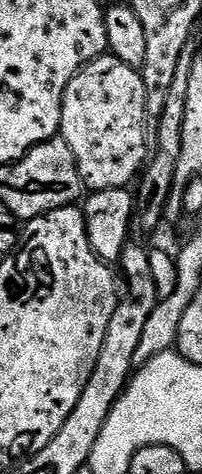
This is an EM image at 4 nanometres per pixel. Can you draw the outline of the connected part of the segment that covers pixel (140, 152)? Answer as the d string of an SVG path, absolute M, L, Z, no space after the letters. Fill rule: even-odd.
M110 56L88 62L65 88L61 137L69 144L80 183L88 191L121 190L136 181L149 154L147 95L142 73Z

